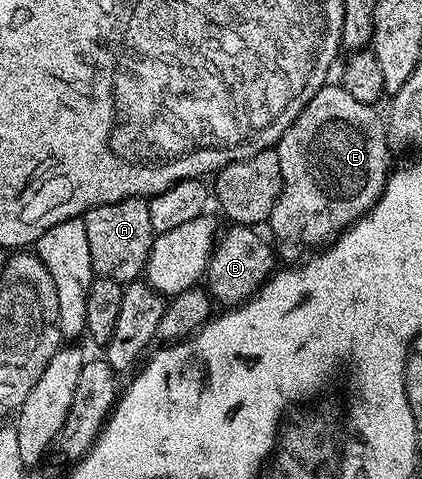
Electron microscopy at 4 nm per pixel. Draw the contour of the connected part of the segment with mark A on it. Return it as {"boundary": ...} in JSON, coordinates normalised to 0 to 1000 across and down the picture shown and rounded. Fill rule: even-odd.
{"boundary":[[[313,411],[282,424],[209,436],[197,459],[206,474],[206,509],[216,514],[216,549],[227,576],[303,591],[341,572],[367,493],[346,413]]]}

